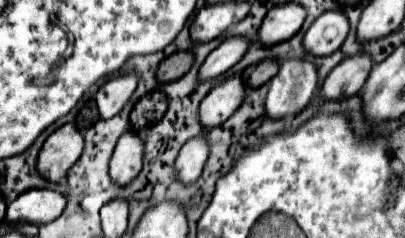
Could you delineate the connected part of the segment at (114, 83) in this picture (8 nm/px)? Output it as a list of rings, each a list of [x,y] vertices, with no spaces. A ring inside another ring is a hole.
[[[118,76],[114,80],[108,80],[104,86],[100,86],[98,94],[96,94],[96,104],[100,110],[100,118],[108,120],[112,116],[116,116],[124,104],[130,100],[134,88],[138,84],[138,76]]]

